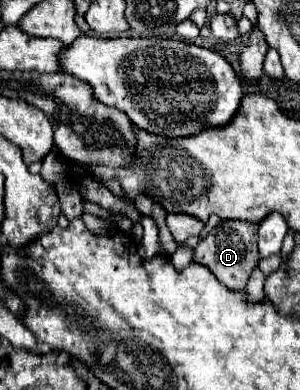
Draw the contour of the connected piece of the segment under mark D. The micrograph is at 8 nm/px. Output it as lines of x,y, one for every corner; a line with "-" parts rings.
220,221
220,225
214,227
208,237
200,239
198,247
194,249
194,261
206,265
228,289
242,291
248,283
248,277
250,277
252,269
260,261
256,241
258,241
258,225
256,223

